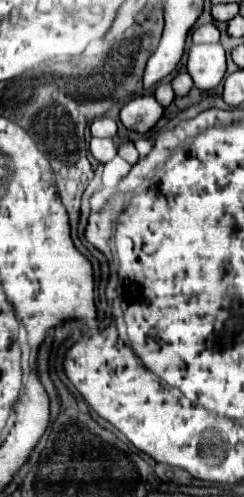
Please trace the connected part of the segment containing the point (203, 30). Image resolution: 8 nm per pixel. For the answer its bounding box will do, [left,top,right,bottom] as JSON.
[193,24,219,44]

